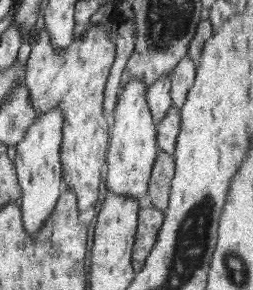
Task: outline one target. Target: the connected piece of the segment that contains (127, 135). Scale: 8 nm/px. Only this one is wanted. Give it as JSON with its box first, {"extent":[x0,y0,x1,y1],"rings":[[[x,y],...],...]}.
{"extent":[105,80,159,203],"rings":[[[142,80],[128,82],[120,90],[116,105],[115,123],[107,154],[108,176],[105,180],[109,193],[124,194],[146,203],[154,165],[159,156],[158,124],[148,102],[148,84]]]}

